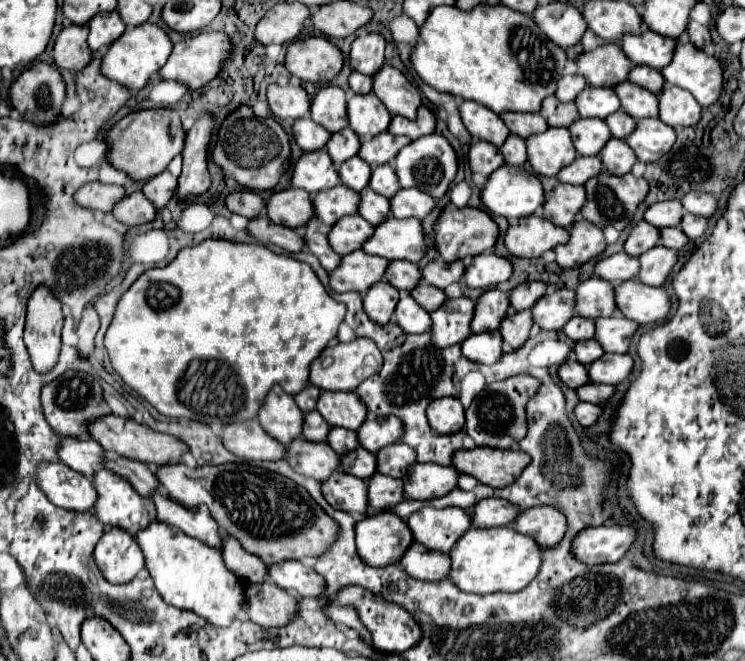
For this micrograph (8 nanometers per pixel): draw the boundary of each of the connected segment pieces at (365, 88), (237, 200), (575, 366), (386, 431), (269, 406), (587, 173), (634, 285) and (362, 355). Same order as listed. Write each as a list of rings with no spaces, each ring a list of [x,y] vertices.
[[[352,72],[348,78],[348,84],[354,94],[372,94],[372,78],[364,76],[360,72]]]
[[[240,190],[240,192],[232,192],[226,196],[226,208],[246,218],[260,216],[264,212],[264,206],[266,206],[264,200],[252,190]]]
[[[572,358],[572,364],[570,362],[564,362],[560,368],[558,368],[558,378],[568,386],[568,388],[578,388],[582,384],[588,382],[588,372],[586,368]]]
[[[396,416],[372,418],[372,420],[366,420],[364,426],[360,426],[360,430],[356,434],[358,434],[360,446],[374,454],[378,448],[394,444],[394,442],[400,440],[402,422]]]
[[[274,386],[268,392],[268,398],[264,398],[264,406],[260,406],[258,422],[264,426],[266,434],[286,446],[300,436],[304,414],[290,394],[286,394],[280,386]]]
[[[578,156],[570,166],[560,170],[556,178],[558,182],[566,182],[566,184],[586,184],[586,180],[600,174],[600,170],[602,170],[602,162],[598,156],[588,156],[588,158]]]
[[[626,280],[614,286],[614,298],[622,316],[638,324],[658,322],[670,310],[670,298],[664,288],[646,286],[638,280]]]
[[[356,338],[352,342],[338,342],[322,350],[322,354],[310,366],[310,384],[320,390],[356,390],[364,378],[376,374],[382,366],[382,354],[368,338]]]

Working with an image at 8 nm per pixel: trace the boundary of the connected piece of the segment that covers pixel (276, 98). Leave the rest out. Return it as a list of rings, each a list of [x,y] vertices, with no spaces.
[[[270,84],[268,86],[268,104],[274,116],[284,118],[302,118],[310,110],[310,98],[302,86],[292,84]]]

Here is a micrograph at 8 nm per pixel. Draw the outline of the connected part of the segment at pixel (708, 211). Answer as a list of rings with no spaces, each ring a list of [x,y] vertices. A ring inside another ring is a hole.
[[[692,192],[686,194],[682,200],[682,206],[686,212],[690,214],[700,214],[704,218],[710,218],[716,210],[716,198],[712,194],[700,194],[700,192]]]

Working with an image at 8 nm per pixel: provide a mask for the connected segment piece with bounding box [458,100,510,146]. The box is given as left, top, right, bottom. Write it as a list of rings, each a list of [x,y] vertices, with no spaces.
[[[464,100],[464,102],[460,102],[458,110],[460,110],[460,118],[462,118],[466,130],[474,138],[488,140],[488,142],[500,146],[506,140],[506,136],[510,134],[510,130],[500,120],[500,116],[496,112],[488,110],[486,106],[480,106],[478,102]]]

